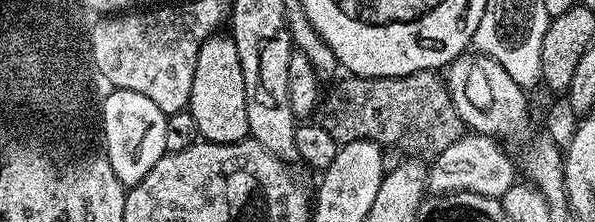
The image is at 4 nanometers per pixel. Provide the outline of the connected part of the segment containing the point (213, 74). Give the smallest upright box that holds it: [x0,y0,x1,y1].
[188,34,249,144]

